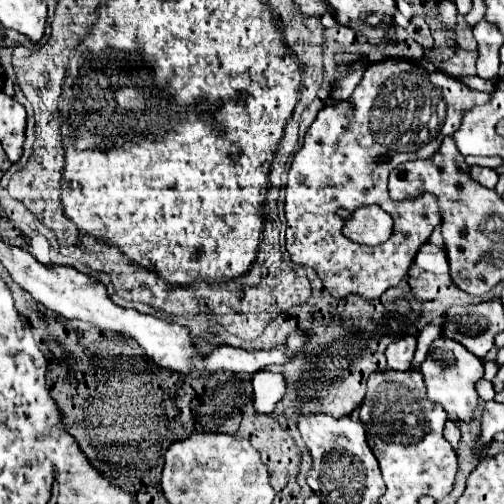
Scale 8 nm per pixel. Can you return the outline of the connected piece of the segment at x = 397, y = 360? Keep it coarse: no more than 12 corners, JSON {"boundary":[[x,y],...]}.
{"boundary":[[416,337],[396,339],[386,349],[388,369],[410,371]]}

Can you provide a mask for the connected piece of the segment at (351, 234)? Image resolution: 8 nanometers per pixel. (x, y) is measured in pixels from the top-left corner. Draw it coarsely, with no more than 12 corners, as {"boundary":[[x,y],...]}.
{"boundary":[[378,205],[354,213],[341,209],[344,235],[380,245],[394,221]]}

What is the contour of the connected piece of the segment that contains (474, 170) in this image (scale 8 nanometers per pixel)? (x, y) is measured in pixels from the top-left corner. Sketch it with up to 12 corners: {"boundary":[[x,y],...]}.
{"boundary":[[470,167],[470,177],[482,187],[494,189],[494,169]]}

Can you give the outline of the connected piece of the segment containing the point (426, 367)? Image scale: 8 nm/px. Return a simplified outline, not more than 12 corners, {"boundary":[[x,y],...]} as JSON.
{"boundary":[[432,341],[420,365],[428,399],[466,421],[484,365],[458,341]]}

